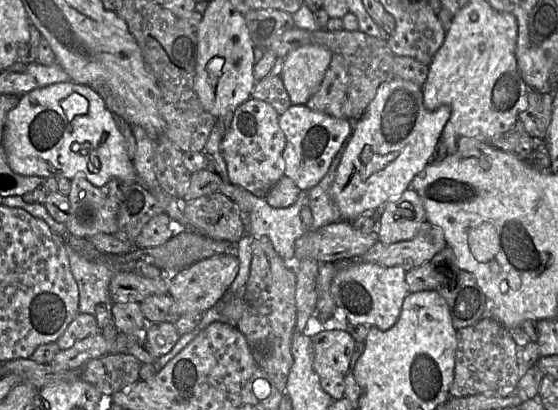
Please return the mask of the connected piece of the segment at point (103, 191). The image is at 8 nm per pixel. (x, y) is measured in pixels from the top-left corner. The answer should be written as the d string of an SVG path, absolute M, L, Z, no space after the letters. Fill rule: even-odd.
M74 178L70 181L71 189L67 196L70 210L65 223L68 234L85 239L98 233L114 235L118 229L117 217L122 183L118 179L112 179L104 186L97 187L83 178Z

